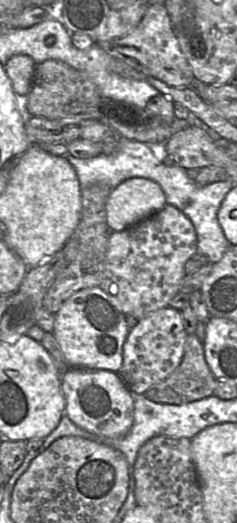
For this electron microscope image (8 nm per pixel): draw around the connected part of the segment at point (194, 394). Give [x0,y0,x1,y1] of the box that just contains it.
[145,334,217,404]

